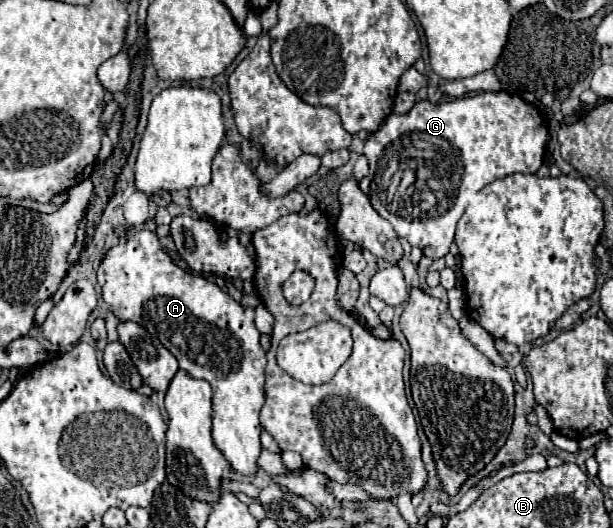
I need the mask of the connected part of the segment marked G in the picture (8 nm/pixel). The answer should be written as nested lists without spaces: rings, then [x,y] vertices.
[[[481,91],[449,103],[419,101],[407,115],[391,113],[385,125],[365,141],[369,175],[359,181],[359,189],[369,197],[373,209],[387,219],[399,237],[419,247],[431,259],[445,257],[455,237],[455,225],[461,219],[471,197],[485,185],[511,173],[535,173],[543,165],[549,131],[546,119],[533,104],[505,91]]]

